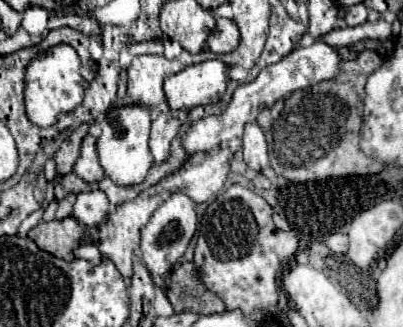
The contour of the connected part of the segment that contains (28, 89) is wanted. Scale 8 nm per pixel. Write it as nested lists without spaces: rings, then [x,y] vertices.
[[[55,45],[27,63],[23,95],[27,117],[31,123],[35,123],[37,127],[49,127],[57,121],[61,113],[71,113],[77,105],[83,103],[85,81],[79,73],[79,65],[81,61],[71,45]]]

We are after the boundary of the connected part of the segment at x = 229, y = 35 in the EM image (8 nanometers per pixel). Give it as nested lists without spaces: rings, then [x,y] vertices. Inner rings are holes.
[[[217,17],[217,25],[207,37],[207,47],[213,53],[223,55],[223,53],[231,53],[237,45],[239,45],[239,29],[237,29],[237,25],[233,21],[229,21],[229,19]]]

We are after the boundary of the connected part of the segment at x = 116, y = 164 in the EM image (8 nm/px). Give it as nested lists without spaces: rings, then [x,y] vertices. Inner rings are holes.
[[[113,103],[107,113],[95,121],[101,129],[97,137],[97,153],[105,175],[109,175],[117,185],[135,185],[141,183],[153,165],[153,157],[149,151],[149,129],[151,129],[151,113],[145,105],[121,105]]]

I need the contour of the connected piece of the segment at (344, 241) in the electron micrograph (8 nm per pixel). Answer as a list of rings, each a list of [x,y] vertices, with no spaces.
[[[333,233],[329,239],[327,239],[327,247],[333,251],[333,253],[347,253],[347,245],[349,245],[349,239],[345,233]]]

